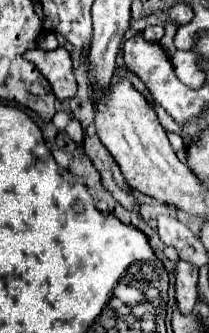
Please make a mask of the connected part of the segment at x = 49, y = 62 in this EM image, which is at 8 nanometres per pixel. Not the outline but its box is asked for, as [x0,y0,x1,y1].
[24,48,76,102]

